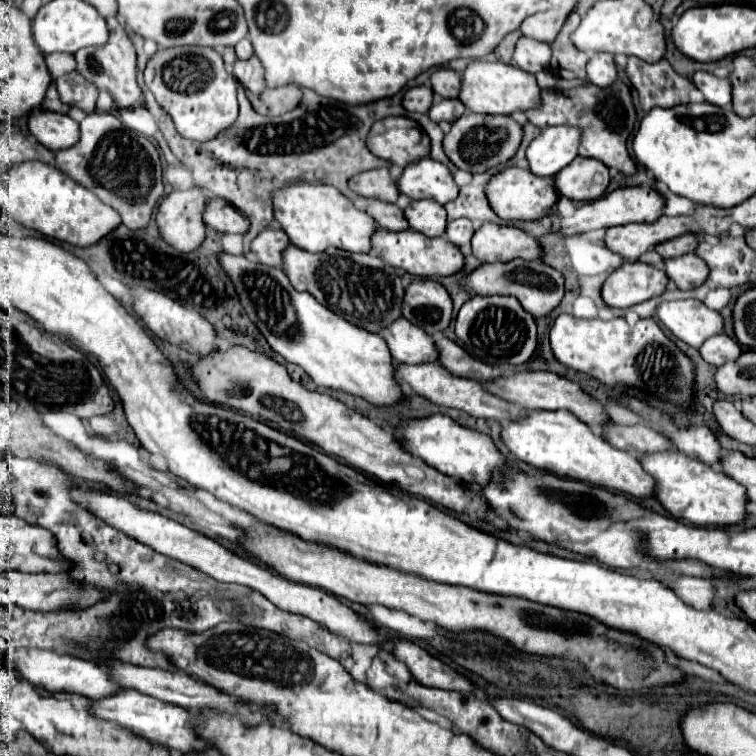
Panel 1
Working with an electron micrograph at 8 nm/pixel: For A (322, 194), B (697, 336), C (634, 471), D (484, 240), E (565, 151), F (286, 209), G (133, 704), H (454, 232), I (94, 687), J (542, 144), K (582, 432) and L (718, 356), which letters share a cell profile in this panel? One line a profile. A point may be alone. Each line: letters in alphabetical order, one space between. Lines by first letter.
A F
B
C K
D
E J
G
H
I
L

